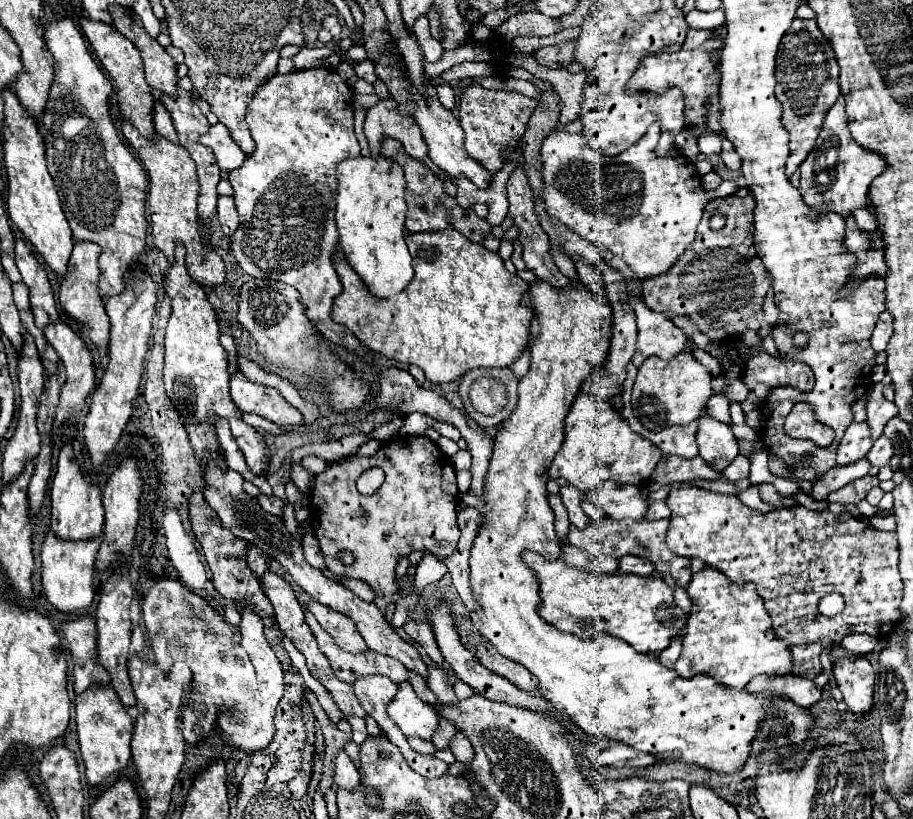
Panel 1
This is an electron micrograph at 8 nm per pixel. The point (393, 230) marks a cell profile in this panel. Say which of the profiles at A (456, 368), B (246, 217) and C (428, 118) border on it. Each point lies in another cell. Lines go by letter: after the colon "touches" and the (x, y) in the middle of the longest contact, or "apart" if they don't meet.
A: touches (365, 282)
B: touches (334, 197)
C: apart

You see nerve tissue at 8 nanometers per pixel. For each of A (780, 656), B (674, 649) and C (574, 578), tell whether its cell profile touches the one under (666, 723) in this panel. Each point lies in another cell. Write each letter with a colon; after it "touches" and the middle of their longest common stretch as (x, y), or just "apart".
A: touches (713, 678)
B: touches (662, 664)
C: touches (539, 593)

